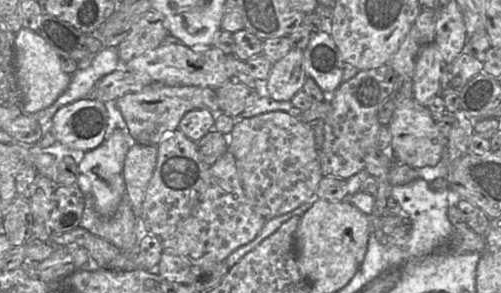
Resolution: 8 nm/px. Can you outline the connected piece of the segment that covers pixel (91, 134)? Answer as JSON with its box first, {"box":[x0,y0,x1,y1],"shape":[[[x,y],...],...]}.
{"box":[52,97,108,152],"shape":[[[85,97],[59,108],[52,119],[52,134],[63,146],[86,152],[105,141],[108,115],[105,103]]]}

